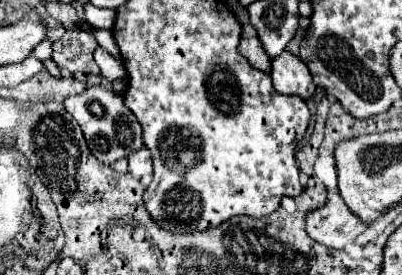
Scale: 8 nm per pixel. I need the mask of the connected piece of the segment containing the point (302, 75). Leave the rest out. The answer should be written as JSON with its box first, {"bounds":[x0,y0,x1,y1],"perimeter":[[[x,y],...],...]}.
{"bounds":[272,51,316,99],"perimeter":[[[282,51],[282,55],[278,55],[272,61],[272,83],[274,89],[282,95],[298,95],[300,99],[310,99],[316,91],[316,85],[312,81],[312,75],[306,67],[306,63],[302,63],[296,55]]]}

